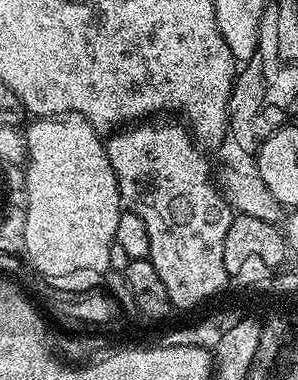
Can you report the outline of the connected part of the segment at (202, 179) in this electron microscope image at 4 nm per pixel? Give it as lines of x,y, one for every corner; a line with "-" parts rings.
142,121
137,125
115,130
105,140
106,152
116,173
123,208
136,213
136,217
140,217
140,221
144,221
144,226
148,229
149,261
156,273
160,273
164,289
168,289
171,308
194,307
197,303
212,298
222,286
227,286
224,237
228,237
235,212
218,190
212,171
210,175
210,163
202,156
203,148
189,130
181,122
154,122
158,121

